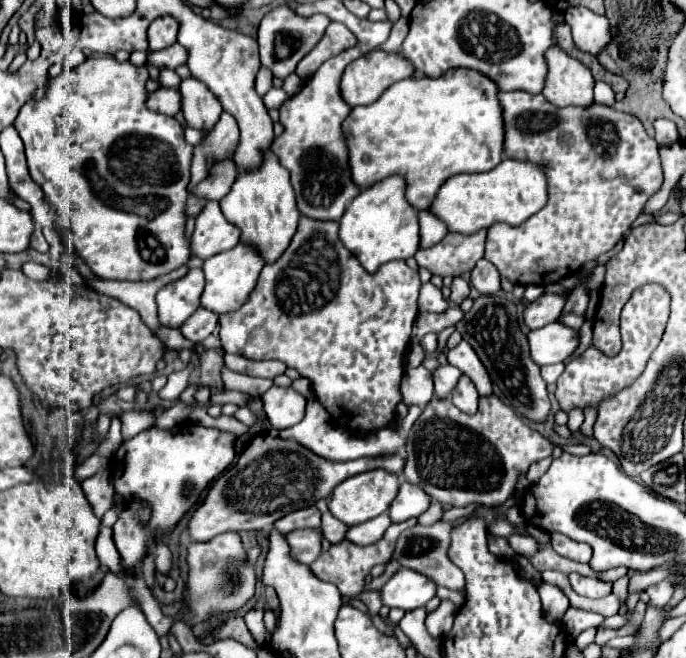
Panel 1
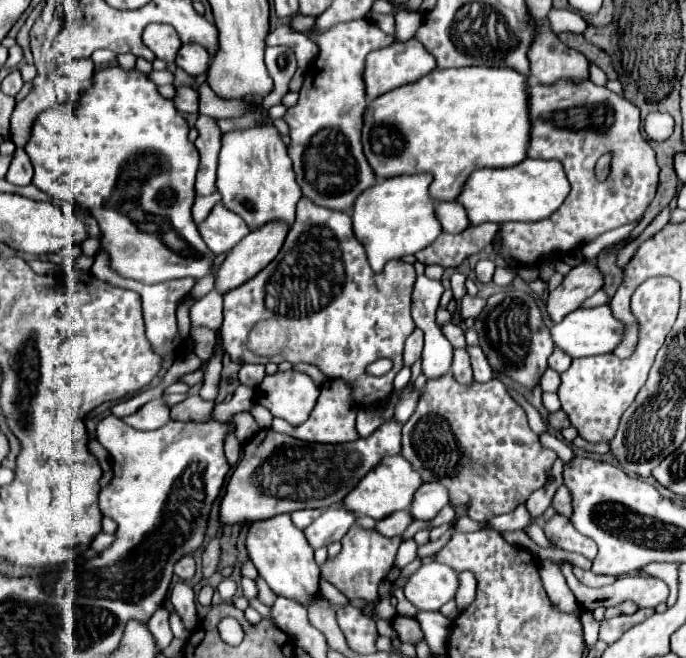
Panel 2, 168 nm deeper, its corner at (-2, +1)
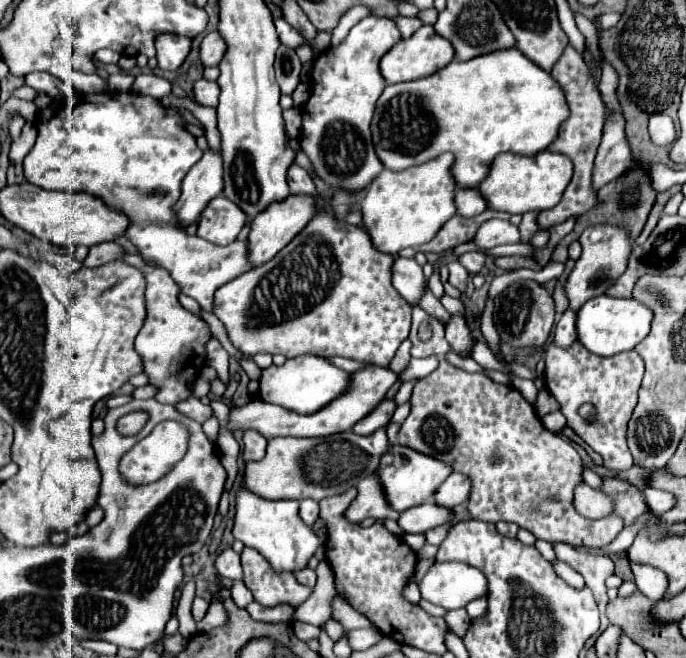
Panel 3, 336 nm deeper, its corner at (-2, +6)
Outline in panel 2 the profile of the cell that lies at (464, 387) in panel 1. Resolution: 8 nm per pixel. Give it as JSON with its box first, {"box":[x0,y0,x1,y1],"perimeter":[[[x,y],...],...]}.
{"box":[451,349,473,383],"perimeter":[[[455,349],[453,351],[451,371],[453,371],[455,379],[459,379],[459,383],[471,383],[473,381],[473,371],[471,371],[467,349]]]}

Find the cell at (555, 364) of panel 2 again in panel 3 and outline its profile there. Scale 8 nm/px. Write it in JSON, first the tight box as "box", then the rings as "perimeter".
{"box":[551,310,577,350],"perimeter":[[[567,310],[561,316],[561,320],[557,322],[555,334],[553,334],[553,340],[551,342],[555,342],[555,346],[567,350],[575,340],[577,340],[577,332],[575,332],[575,312]]]}

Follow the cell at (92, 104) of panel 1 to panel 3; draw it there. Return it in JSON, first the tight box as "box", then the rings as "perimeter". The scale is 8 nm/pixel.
{"box":[23,92,251,312],"perimeter":[[[103,92],[89,96],[79,106],[57,107],[53,116],[39,120],[37,142],[23,160],[23,172],[27,182],[45,190],[69,190],[87,192],[101,198],[107,206],[123,212],[131,220],[131,228],[125,230],[129,242],[139,250],[143,260],[155,262],[165,268],[171,278],[181,286],[181,292],[195,298],[205,312],[211,312],[213,294],[225,282],[251,270],[247,264],[247,242],[235,240],[229,246],[215,246],[197,236],[189,236],[175,220],[175,202],[181,194],[181,182],[193,164],[203,156],[195,136],[185,128],[185,118],[171,106],[163,106],[159,98],[135,94],[135,92]]]}

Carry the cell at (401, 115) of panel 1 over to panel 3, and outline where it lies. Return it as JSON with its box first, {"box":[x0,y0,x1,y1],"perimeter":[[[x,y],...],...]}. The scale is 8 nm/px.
{"box":[371,48,569,188],"perimeter":[[[511,48],[483,54],[467,62],[453,60],[427,78],[387,86],[375,104],[371,134],[375,152],[385,168],[405,170],[409,166],[429,162],[437,154],[451,152],[455,156],[455,184],[459,188],[475,188],[489,172],[489,166],[497,154],[513,152],[521,156],[535,156],[547,148],[547,142],[555,140],[559,124],[567,116],[569,110],[563,92],[551,74],[529,62],[529,58],[525,58],[517,48]]]}

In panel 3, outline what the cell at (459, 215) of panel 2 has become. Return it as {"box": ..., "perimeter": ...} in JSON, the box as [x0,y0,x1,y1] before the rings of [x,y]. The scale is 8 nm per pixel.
{"box":[455,188,487,218],"perimeter":[[[475,188],[457,190],[455,206],[457,206],[457,216],[461,216],[461,218],[471,218],[475,214],[481,214],[487,208],[485,200],[481,198],[481,194]]]}

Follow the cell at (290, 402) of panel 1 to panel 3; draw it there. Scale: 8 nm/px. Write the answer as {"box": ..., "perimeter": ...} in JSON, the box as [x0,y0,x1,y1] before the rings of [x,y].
{"box":[259,356,349,414],"perimeter":[[[297,356],[287,360],[283,366],[269,366],[261,372],[259,380],[259,396],[271,404],[279,404],[287,410],[295,410],[297,414],[313,414],[315,410],[329,404],[333,398],[347,390],[349,374],[331,366],[321,356]]]}

